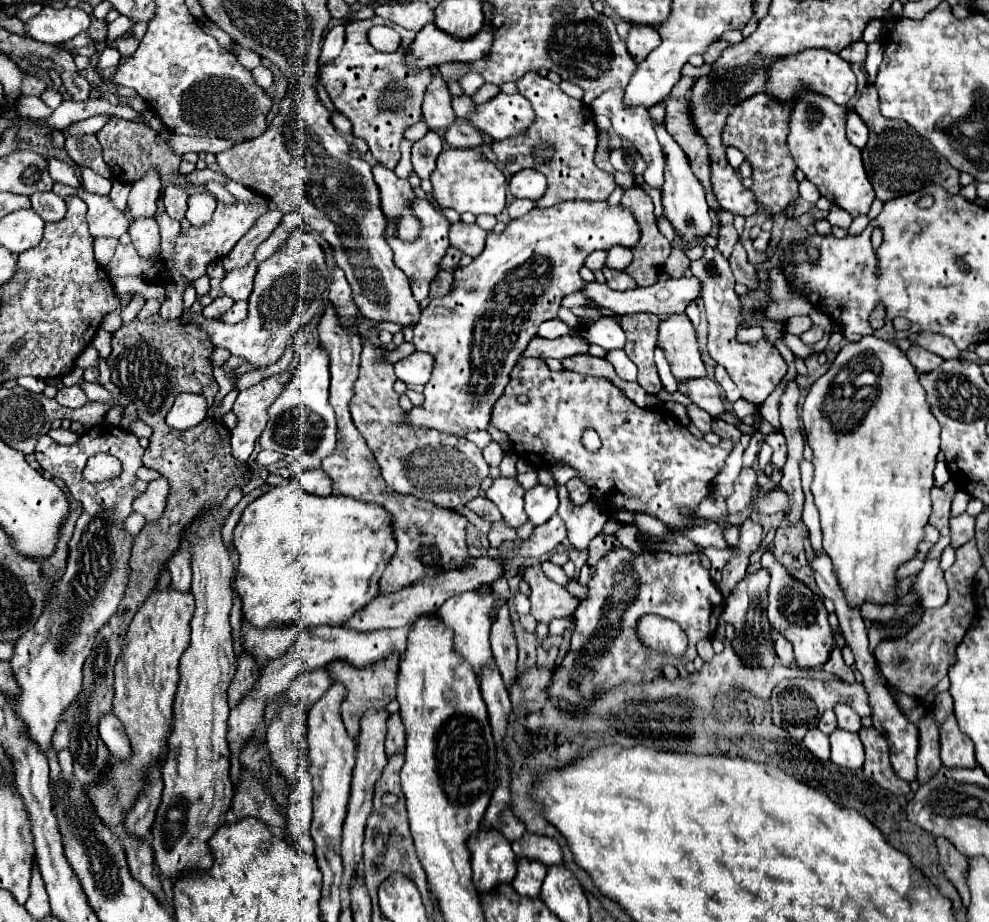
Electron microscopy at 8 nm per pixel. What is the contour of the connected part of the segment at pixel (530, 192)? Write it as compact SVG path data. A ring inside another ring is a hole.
M521 170L521 172L513 174L511 182L509 182L509 190L515 198L537 200L543 196L545 188L547 188L547 180L537 170Z

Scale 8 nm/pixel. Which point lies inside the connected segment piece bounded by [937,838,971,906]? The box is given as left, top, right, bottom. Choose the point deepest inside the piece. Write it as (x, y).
(956, 866)

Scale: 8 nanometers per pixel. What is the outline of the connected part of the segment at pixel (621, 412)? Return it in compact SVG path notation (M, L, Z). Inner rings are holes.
M521 358L517 366L511 370L509 386L505 386L501 398L493 404L491 426L507 432L517 456L527 460L529 464L533 462L537 468L547 468L547 464L549 466L567 464L573 470L577 470L579 478L585 482L585 486L589 486L591 498L599 506L605 508L607 504L607 508L613 512L631 510L631 512L643 512L643 514L655 516L675 532L693 540L699 548L709 548L709 546L727 548L727 542L717 522L691 526L689 516L681 514L681 510L683 508L695 510L701 504L701 500L709 496L709 486L713 478L721 472L727 456L733 450L731 442L723 440L721 444L711 446L703 440L697 440L685 426L679 426L671 414L663 416L663 410L659 408L639 408L613 382L605 378L595 378L595 376L581 376L569 370L551 372L545 366L545 362L537 358ZM521 394L529 398L527 404L521 404L517 400ZM585 428L597 430L603 444L599 450L591 452L591 450L585 450L585 446L581 444L581 432Z

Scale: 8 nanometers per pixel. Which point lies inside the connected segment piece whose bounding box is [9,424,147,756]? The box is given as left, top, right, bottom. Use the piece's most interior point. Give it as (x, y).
(48, 660)

